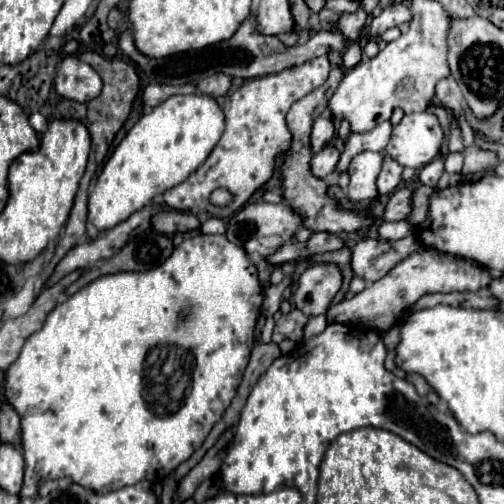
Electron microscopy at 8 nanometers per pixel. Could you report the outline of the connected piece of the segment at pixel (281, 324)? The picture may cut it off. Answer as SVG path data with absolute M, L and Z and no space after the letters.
M292 310L290 314L284 314L278 322L276 322L276 328L274 328L274 334L272 334L272 342L282 342L284 338L290 338L294 342L300 342L302 336L304 336L304 326L308 322L308 316L304 316L304 312L300 310Z

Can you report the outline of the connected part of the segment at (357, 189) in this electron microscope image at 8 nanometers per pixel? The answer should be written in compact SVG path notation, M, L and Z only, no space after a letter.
M360 152L350 162L350 186L348 186L348 198L352 202L366 202L374 200L378 196L376 180L384 164L382 152Z

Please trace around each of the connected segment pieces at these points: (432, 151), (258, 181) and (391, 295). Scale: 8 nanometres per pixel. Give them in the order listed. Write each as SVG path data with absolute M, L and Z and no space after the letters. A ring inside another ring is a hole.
M416 112L394 126L386 154L400 166L420 170L438 154L442 140L444 132L438 118L432 112Z
M318 56L304 64L286 68L278 74L254 78L242 88L238 88L234 94L230 94L222 108L226 116L226 128L222 138L198 170L194 170L178 186L164 192L164 202L180 212L188 212L194 208L198 212L208 212L210 216L218 218L234 216L248 202L248 198L274 176L276 156L288 152L288 140L292 140L292 134L286 126L286 112L290 104L324 84L330 68L332 64L328 56ZM216 188L230 190L234 194L234 202L226 208L212 206L208 202L208 196Z
M424 248L420 252L414 252L400 264L396 264L384 278L378 282L366 286L360 294L354 298L344 298L338 304L332 304L326 312L328 322L356 322L356 320L398 320L406 308L410 310L416 300L420 300L426 294L436 294L436 292L478 292L488 288L492 282L492 276L488 270L472 260L464 260L452 254L438 252L434 248Z

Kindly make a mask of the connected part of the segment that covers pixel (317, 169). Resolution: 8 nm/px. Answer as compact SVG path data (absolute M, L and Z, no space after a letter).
M326 146L322 152L312 158L312 172L318 178L330 178L340 160L340 152L334 146Z

